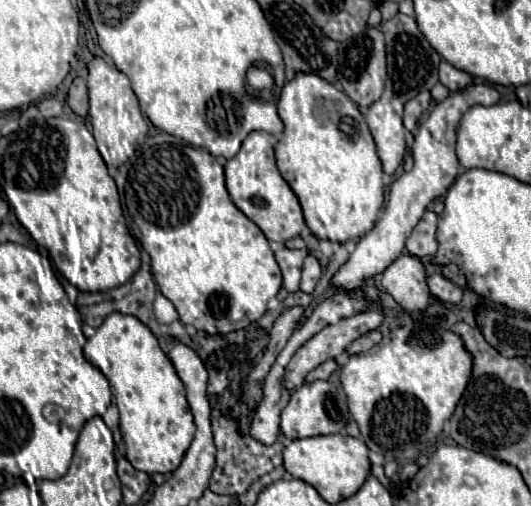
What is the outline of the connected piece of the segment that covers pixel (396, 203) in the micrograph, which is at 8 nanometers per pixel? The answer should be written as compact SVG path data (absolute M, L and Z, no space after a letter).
M474 84L474 86L468 86L466 90L452 92L448 98L444 98L432 108L428 118L420 122L418 132L414 136L414 146L412 146L414 168L410 172L404 172L390 184L390 194L388 194L388 202L384 206L382 216L378 218L374 228L358 242L348 262L332 278L334 286L340 286L344 290L356 290L358 286L362 286L366 278L372 278L380 274L382 270L386 270L386 266L390 266L390 262L394 262L394 258L402 254L406 246L406 238L410 230L418 224L418 220L422 218L426 206L432 200L446 194L446 190L450 188L450 184L454 182L460 170L454 144L456 144L456 126L462 114L476 104L490 106L490 104L496 104L498 100L500 100L500 92L496 88L486 86L486 84Z

